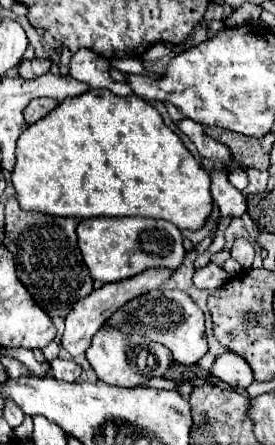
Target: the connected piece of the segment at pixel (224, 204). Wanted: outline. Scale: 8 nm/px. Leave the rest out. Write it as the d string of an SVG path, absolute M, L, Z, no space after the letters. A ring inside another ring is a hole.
M215 168L209 172L211 176L211 198L215 200L221 217L219 222L229 216L241 216L245 214L247 210L247 204L245 204L245 194L241 190L237 190L229 180L229 172L225 168Z

